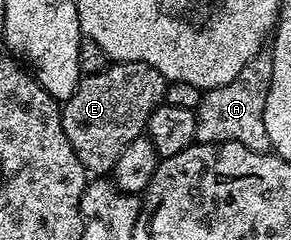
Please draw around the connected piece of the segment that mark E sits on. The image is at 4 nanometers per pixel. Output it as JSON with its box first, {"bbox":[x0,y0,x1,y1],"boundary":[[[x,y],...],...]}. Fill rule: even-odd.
{"bbox":[61,62,167,176],"boundary":[[[114,62],[113,64],[107,65],[105,70],[79,77],[76,92],[72,92],[72,96],[61,107],[61,112],[62,123],[64,124],[64,136],[68,136],[68,144],[72,144],[72,148],[76,152],[80,164],[87,172],[94,176],[106,176],[113,171],[116,160],[120,160],[120,152],[124,152],[124,148],[128,148],[128,144],[132,144],[132,140],[143,137],[148,116],[157,106],[163,105],[167,85],[166,78],[160,72],[156,72],[156,68],[152,68],[143,62]]]}

